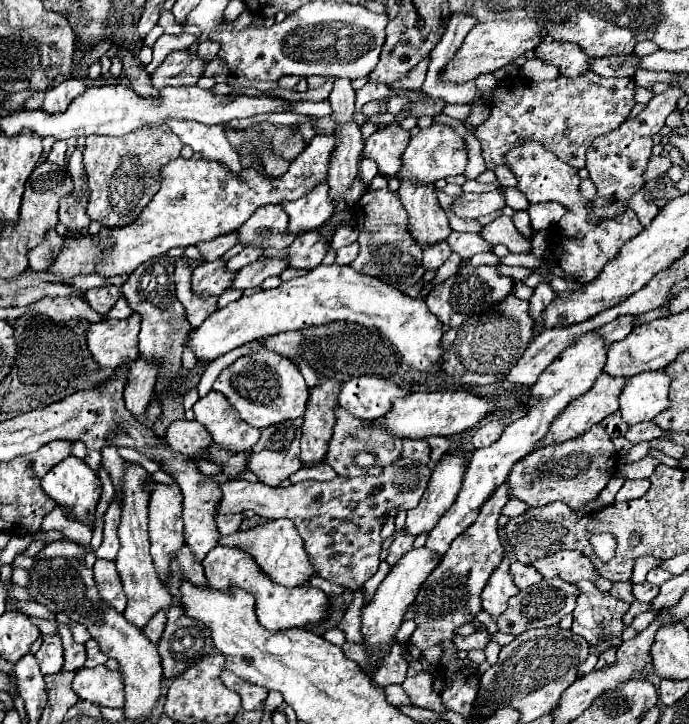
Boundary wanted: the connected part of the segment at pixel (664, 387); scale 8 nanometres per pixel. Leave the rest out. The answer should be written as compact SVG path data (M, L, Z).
M664 370L642 372L626 380L620 392L620 414L626 424L648 422L668 406L670 378Z

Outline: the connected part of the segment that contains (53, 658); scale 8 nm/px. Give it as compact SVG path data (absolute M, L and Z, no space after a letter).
M44 636L44 642L42 642L40 650L36 652L36 660L38 660L38 664L40 664L42 674L62 672L64 654L62 654L60 636Z

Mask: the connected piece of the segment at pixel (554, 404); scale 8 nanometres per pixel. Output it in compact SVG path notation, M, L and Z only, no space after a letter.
M596 330L586 332L582 336L576 336L574 346L568 346L544 370L544 374L540 374L538 382L532 386L532 394L538 396L540 400L534 400L534 408L530 408L524 418L506 426L504 434L490 448L482 448L482 450L474 452L470 466L466 468L462 488L458 492L456 502L450 506L450 510L440 518L440 522L428 534L428 540L426 540L428 550L432 550L436 556L446 554L452 540L458 538L460 534L464 534L474 524L474 520L480 512L480 506L486 502L486 498L508 478L512 466L518 460L522 460L526 454L530 454L530 450L534 448L534 442L538 442L538 438L542 438L542 434L546 434L546 430L550 428L550 422L554 422L554 418L558 418L560 410L564 410L574 398L582 396L584 392L588 392L592 388L594 380L602 374L602 366L606 362L606 352L608 352L608 346L606 346L604 338Z

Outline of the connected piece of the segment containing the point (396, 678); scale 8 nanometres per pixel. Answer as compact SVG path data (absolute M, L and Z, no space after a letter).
M394 644L394 650L384 658L382 666L378 668L378 674L374 674L374 684L380 686L382 690L390 684L402 684L407 676L408 662L400 654L400 644Z

